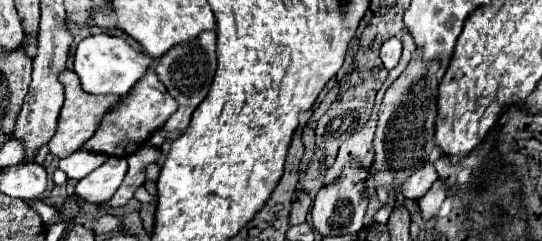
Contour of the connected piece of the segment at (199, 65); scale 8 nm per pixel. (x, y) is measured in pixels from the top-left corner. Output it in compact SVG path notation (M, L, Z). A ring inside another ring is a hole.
M205 31L203 35L197 37L197 41L193 43L185 43L185 45L177 45L171 51L167 51L159 63L157 63L157 75L161 79L161 83L167 87L169 95L173 95L173 99L179 103L179 109L167 119L167 123L157 129L151 137L151 145L161 147L161 143L167 139L169 133L173 131L187 131L189 123L191 123L191 115L195 111L195 107L205 99L209 85L213 81L215 75L215 67L217 67L217 59L215 59L215 31Z

